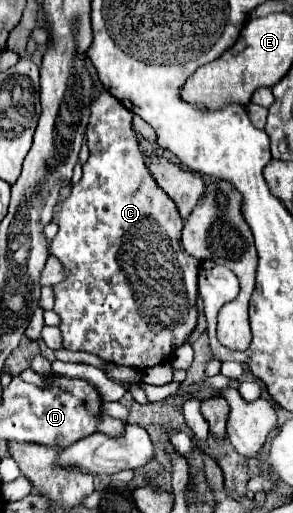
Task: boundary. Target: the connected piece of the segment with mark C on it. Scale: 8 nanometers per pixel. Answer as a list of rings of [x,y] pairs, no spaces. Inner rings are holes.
[[[102,92],[92,102],[86,140],[90,158],[82,166],[84,176],[72,186],[70,196],[60,204],[56,222],[60,226],[50,244],[50,252],[68,268],[68,278],[54,286],[54,312],[60,316],[62,348],[90,352],[98,358],[146,370],[168,362],[178,346],[194,332],[198,322],[198,268],[200,262],[182,248],[182,218],[176,204],[162,192],[146,168],[146,158],[138,148],[132,128],[132,112],[110,92]]]

